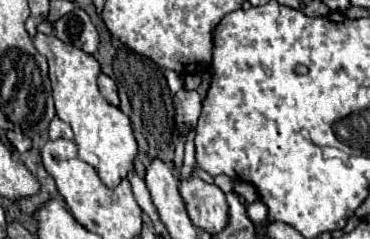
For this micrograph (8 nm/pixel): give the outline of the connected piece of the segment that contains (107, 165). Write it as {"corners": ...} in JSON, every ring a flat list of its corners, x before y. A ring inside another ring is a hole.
{"corners":[[37,33,35,47,49,61,49,79,53,87,53,99,57,117,71,125,75,133,75,143,79,147,79,157,95,167,97,175,107,187,115,187,127,171,133,167,137,155,137,143,133,137,131,121,113,105,109,105,97,87,97,77,101,75,99,61,81,51,71,43,63,43,55,35]]}

